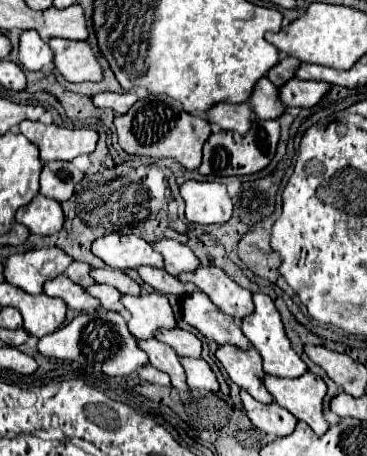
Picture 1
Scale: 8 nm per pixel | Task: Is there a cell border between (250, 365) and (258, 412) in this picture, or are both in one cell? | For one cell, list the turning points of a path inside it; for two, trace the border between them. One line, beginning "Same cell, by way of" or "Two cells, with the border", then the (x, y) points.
Two cells, with the border (241, 389), (249, 392), (249, 394), (251, 394), (251, 396), (253, 396), (255, 400), (263, 402), (263, 404), (271, 404), (271, 402), (274, 401)

